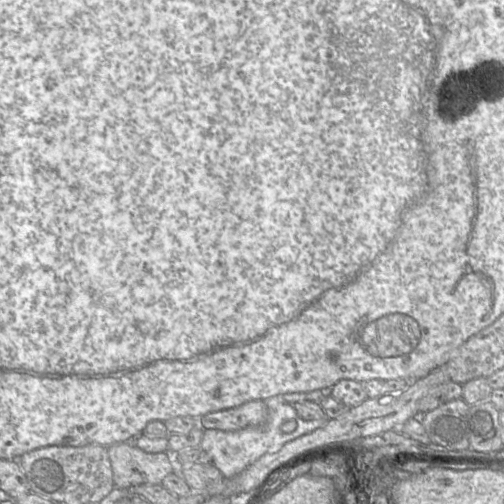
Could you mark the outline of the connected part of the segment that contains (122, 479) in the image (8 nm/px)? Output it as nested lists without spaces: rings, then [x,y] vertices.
[[[134,442],[115,443],[107,447],[115,487],[129,490],[140,484],[161,484],[165,476],[177,469],[169,452],[148,453]]]

